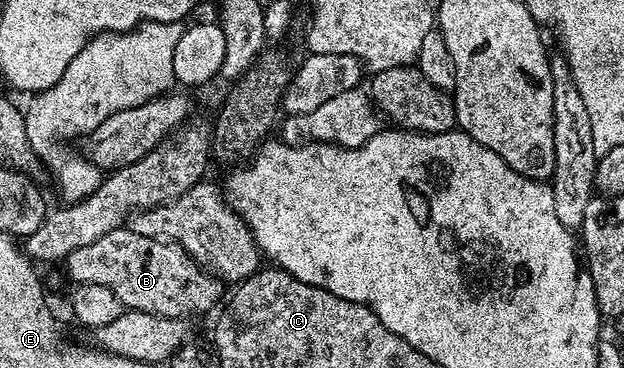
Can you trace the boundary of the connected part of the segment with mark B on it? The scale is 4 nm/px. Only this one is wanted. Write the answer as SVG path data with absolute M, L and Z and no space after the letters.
M125 225L113 229L103 237L98 237L97 241L91 245L74 249L65 258L65 265L67 265L68 273L71 274L72 284L105 285L105 289L117 293L124 308L144 311L150 315L160 315L170 319L187 319L192 317L191 315L203 315L206 311L213 310L214 312L225 299L224 280L220 279L218 274L203 268L181 244L172 243L166 239L141 237L141 233L133 233Z

